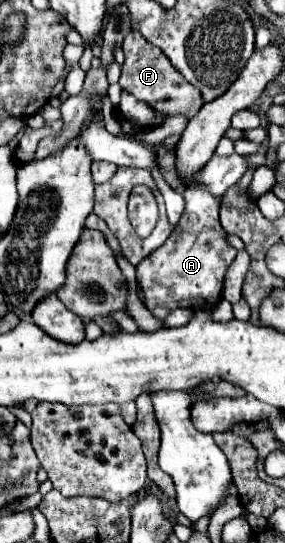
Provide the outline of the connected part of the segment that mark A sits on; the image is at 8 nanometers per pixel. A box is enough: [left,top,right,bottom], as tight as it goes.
[136,185,236,319]

